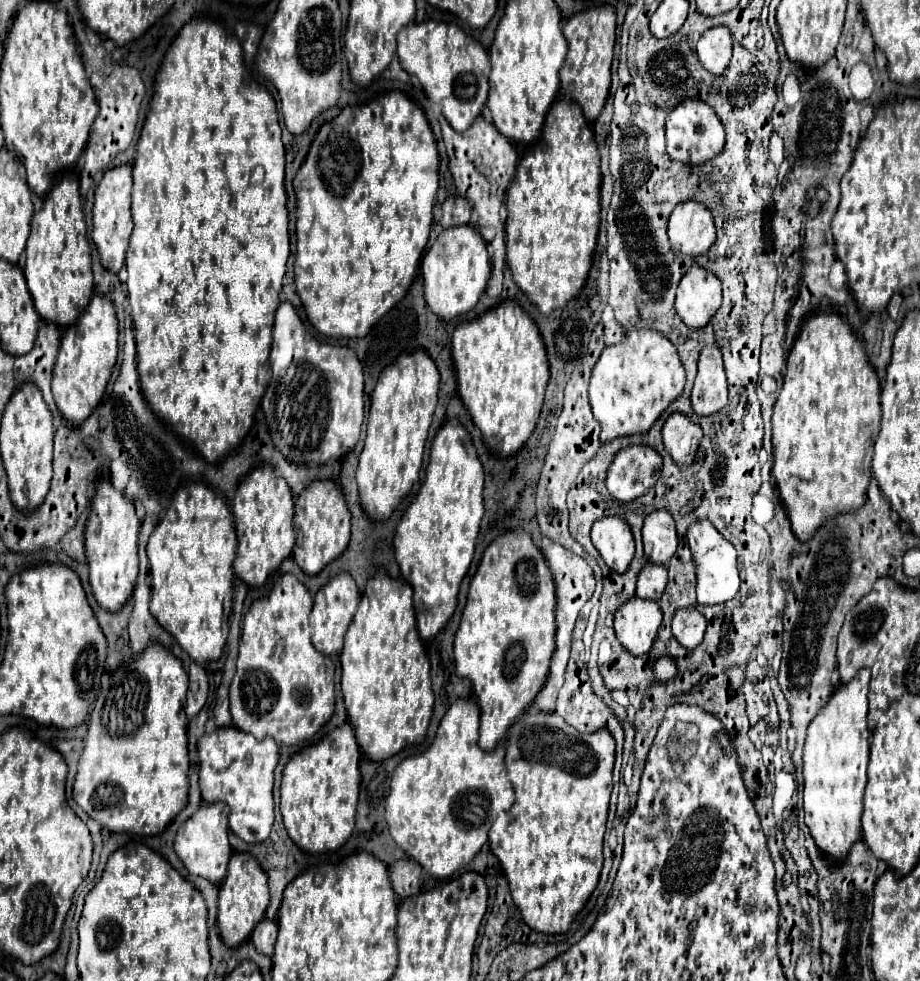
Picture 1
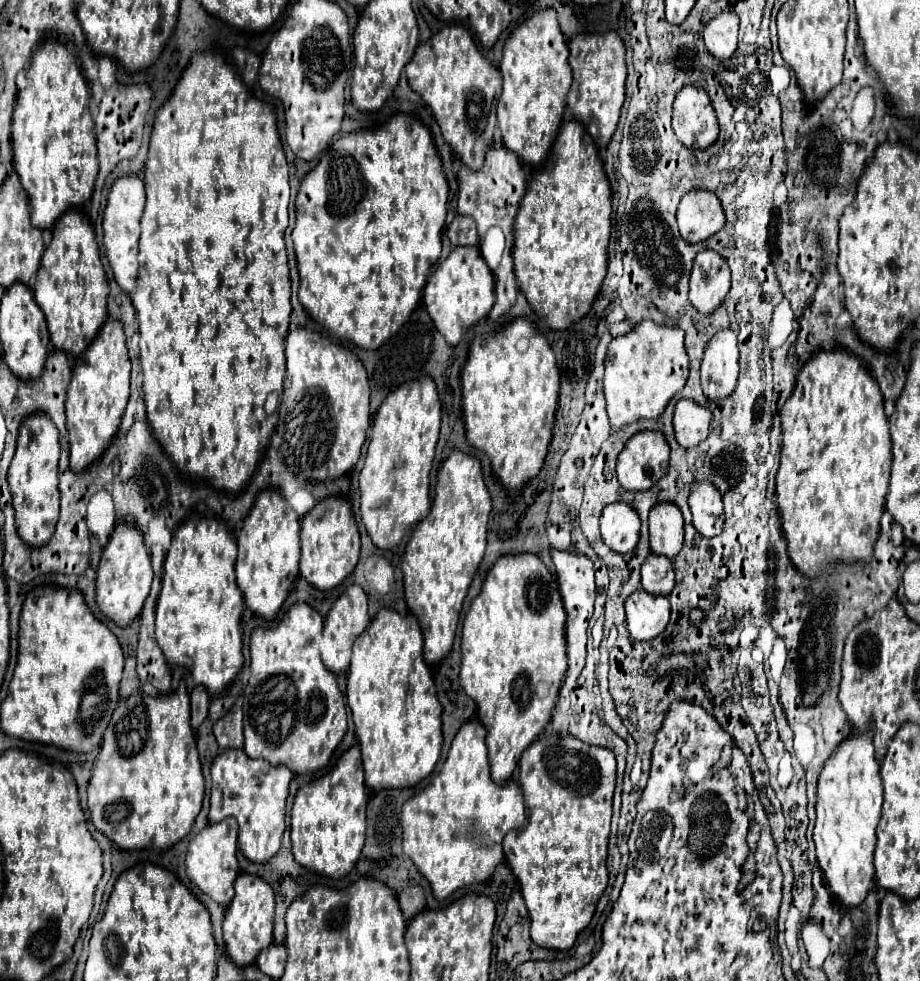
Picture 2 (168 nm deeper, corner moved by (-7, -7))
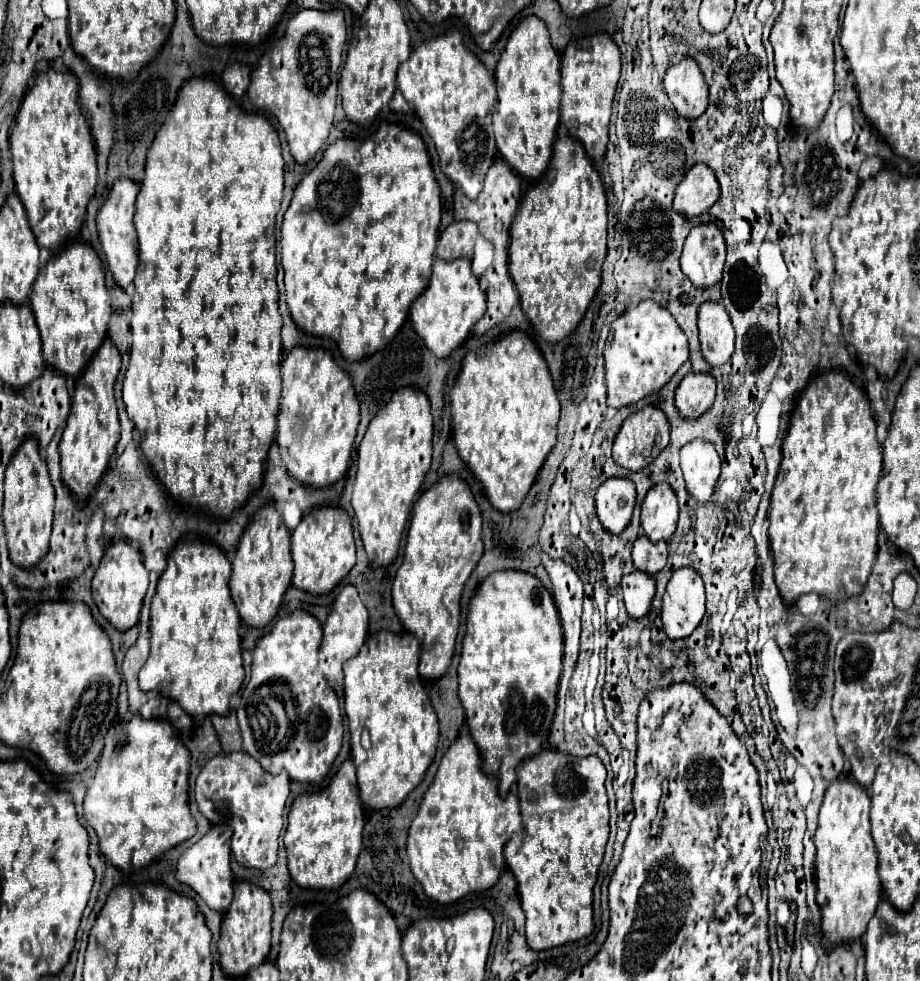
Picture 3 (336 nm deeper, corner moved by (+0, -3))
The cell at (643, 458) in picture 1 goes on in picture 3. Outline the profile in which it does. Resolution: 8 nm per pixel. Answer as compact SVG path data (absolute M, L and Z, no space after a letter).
M644 406L642 410L630 414L624 420L624 424L614 440L612 458L618 466L622 466L626 470L642 470L650 462L654 462L654 458L658 458L658 454L668 446L668 438L670 438L670 426L668 426L666 414L656 406Z

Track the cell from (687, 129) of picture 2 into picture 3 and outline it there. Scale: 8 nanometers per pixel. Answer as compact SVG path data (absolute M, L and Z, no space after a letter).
M684 58L666 70L664 90L684 120L700 118L706 112L708 86L692 58Z

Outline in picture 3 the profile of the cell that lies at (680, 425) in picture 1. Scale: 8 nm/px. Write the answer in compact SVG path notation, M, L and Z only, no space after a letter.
M690 372L676 388L674 404L684 420L698 420L698 416L712 406L714 394L716 382L710 374Z

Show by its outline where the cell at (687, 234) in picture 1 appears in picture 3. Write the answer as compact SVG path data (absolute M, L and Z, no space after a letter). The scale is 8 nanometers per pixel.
M696 164L678 184L672 206L674 212L682 214L684 218L696 218L708 212L718 202L718 198L720 186L714 178L714 172L704 164Z

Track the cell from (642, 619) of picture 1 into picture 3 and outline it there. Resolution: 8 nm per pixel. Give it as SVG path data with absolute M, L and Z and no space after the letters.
M634 570L622 578L622 600L630 618L644 618L652 606L656 584L650 574Z

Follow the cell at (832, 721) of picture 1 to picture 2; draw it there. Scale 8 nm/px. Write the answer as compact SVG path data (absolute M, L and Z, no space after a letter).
M851 732L837 752L827 760L817 788L817 822L813 840L817 846L817 862L829 892L845 908L857 908L867 898L875 882L873 850L877 844L875 828L879 824L883 804L883 786L879 778L879 762L873 752L871 734Z

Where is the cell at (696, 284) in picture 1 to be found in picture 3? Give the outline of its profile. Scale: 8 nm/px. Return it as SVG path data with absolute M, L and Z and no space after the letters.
M714 224L692 228L684 242L680 266L696 288L710 288L722 278L726 244Z

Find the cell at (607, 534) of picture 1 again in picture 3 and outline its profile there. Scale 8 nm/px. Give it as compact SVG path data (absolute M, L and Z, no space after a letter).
M610 478L596 492L596 514L604 530L620 534L632 518L636 490L630 480Z

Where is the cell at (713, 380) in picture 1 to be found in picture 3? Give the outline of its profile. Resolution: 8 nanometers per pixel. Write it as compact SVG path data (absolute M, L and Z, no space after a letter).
M706 302L698 312L700 348L704 360L714 368L730 360L734 352L734 328L722 304Z

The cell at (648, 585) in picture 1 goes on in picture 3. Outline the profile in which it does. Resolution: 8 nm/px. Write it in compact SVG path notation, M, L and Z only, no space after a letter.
M640 536L634 542L632 548L632 562L636 570L642 570L650 576L656 576L664 566L668 558L668 546L666 542L650 542L646 536Z

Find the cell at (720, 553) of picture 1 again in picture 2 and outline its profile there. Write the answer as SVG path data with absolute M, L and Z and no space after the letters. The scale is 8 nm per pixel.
M693 480L689 506L693 512L693 526L703 538L721 534L725 512L721 492L711 480Z

